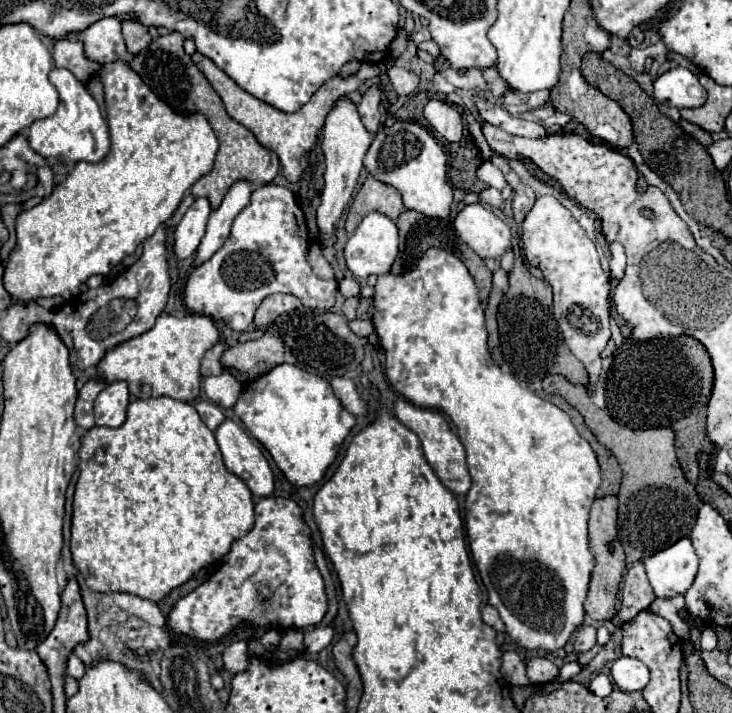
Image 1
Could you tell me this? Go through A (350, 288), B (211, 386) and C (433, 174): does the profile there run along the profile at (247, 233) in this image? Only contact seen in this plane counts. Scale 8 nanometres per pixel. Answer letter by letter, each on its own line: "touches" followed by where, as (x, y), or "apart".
A: touches (337, 287)
B: apart
C: apart

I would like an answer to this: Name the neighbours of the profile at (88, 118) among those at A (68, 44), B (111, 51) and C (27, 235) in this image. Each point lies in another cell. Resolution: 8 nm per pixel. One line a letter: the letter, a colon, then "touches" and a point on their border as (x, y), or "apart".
A: touches (71, 73)
B: apart
C: touches (105, 154)

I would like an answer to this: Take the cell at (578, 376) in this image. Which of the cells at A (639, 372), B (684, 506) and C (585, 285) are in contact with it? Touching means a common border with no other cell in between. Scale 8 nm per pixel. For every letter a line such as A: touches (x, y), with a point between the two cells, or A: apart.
A: apart
B: touches (565, 379)
C: touches (563, 335)

